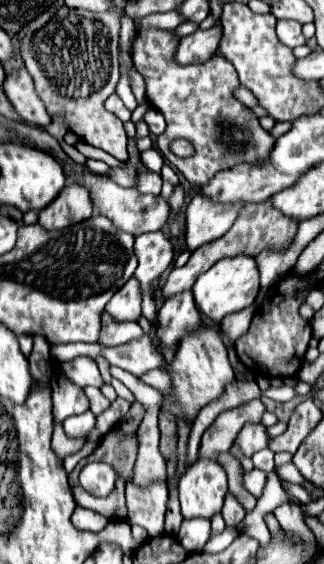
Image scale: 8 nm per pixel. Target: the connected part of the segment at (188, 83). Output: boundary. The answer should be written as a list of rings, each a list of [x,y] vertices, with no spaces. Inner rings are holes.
[[[148,29],[140,31],[134,41],[134,67],[146,81],[146,97],[166,119],[166,133],[156,143],[164,159],[176,167],[192,185],[198,185],[198,173],[218,173],[238,163],[264,163],[272,149],[274,137],[258,125],[256,115],[234,99],[232,91],[240,85],[236,69],[222,55],[214,55],[202,65],[176,67],[172,51],[176,51],[178,37],[172,31]],[[174,137],[186,137],[196,153],[180,159],[170,151]]]

